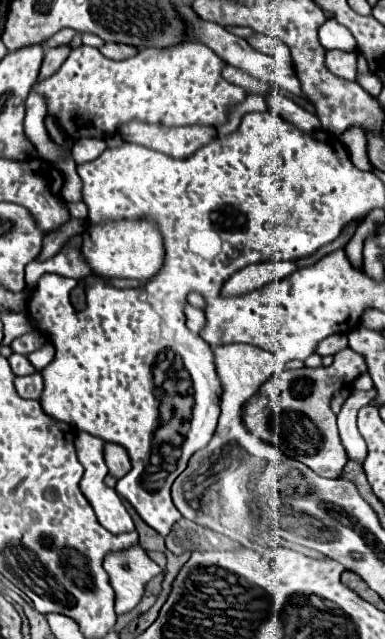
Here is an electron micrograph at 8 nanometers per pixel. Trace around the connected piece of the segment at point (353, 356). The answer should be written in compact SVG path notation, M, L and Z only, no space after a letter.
M350 348L340 350L330 366L284 370L280 378L270 378L258 394L254 394L242 408L242 422L246 430L276 446L288 458L294 458L324 478L340 478L348 462L340 444L336 414L330 410L334 392L348 388L360 374L366 372L366 362Z

